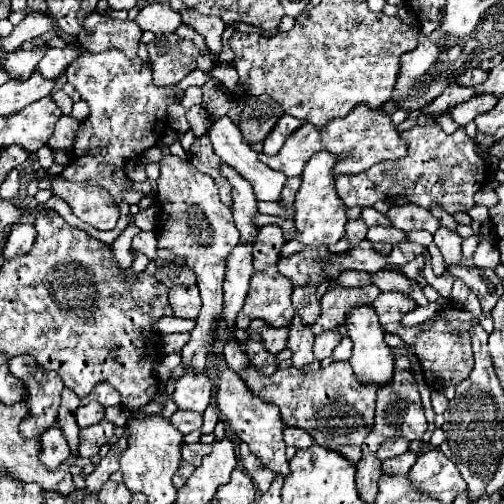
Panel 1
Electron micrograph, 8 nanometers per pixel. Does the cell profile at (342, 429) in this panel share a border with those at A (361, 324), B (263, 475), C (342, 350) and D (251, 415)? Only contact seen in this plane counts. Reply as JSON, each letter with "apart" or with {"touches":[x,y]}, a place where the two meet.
{"A":{"touches":[357,376]},"B":"apart","C":{"touches":[341,361]},"D":{"touches":[262,399]}}

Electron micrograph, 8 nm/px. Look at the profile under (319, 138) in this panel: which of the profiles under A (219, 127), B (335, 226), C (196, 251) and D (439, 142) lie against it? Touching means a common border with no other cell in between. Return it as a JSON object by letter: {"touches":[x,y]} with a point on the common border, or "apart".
{"A":{"touches":[270,166]},"B":{"touches":[329,153]},"C":"apart","D":{"touches":[406,145]}}

